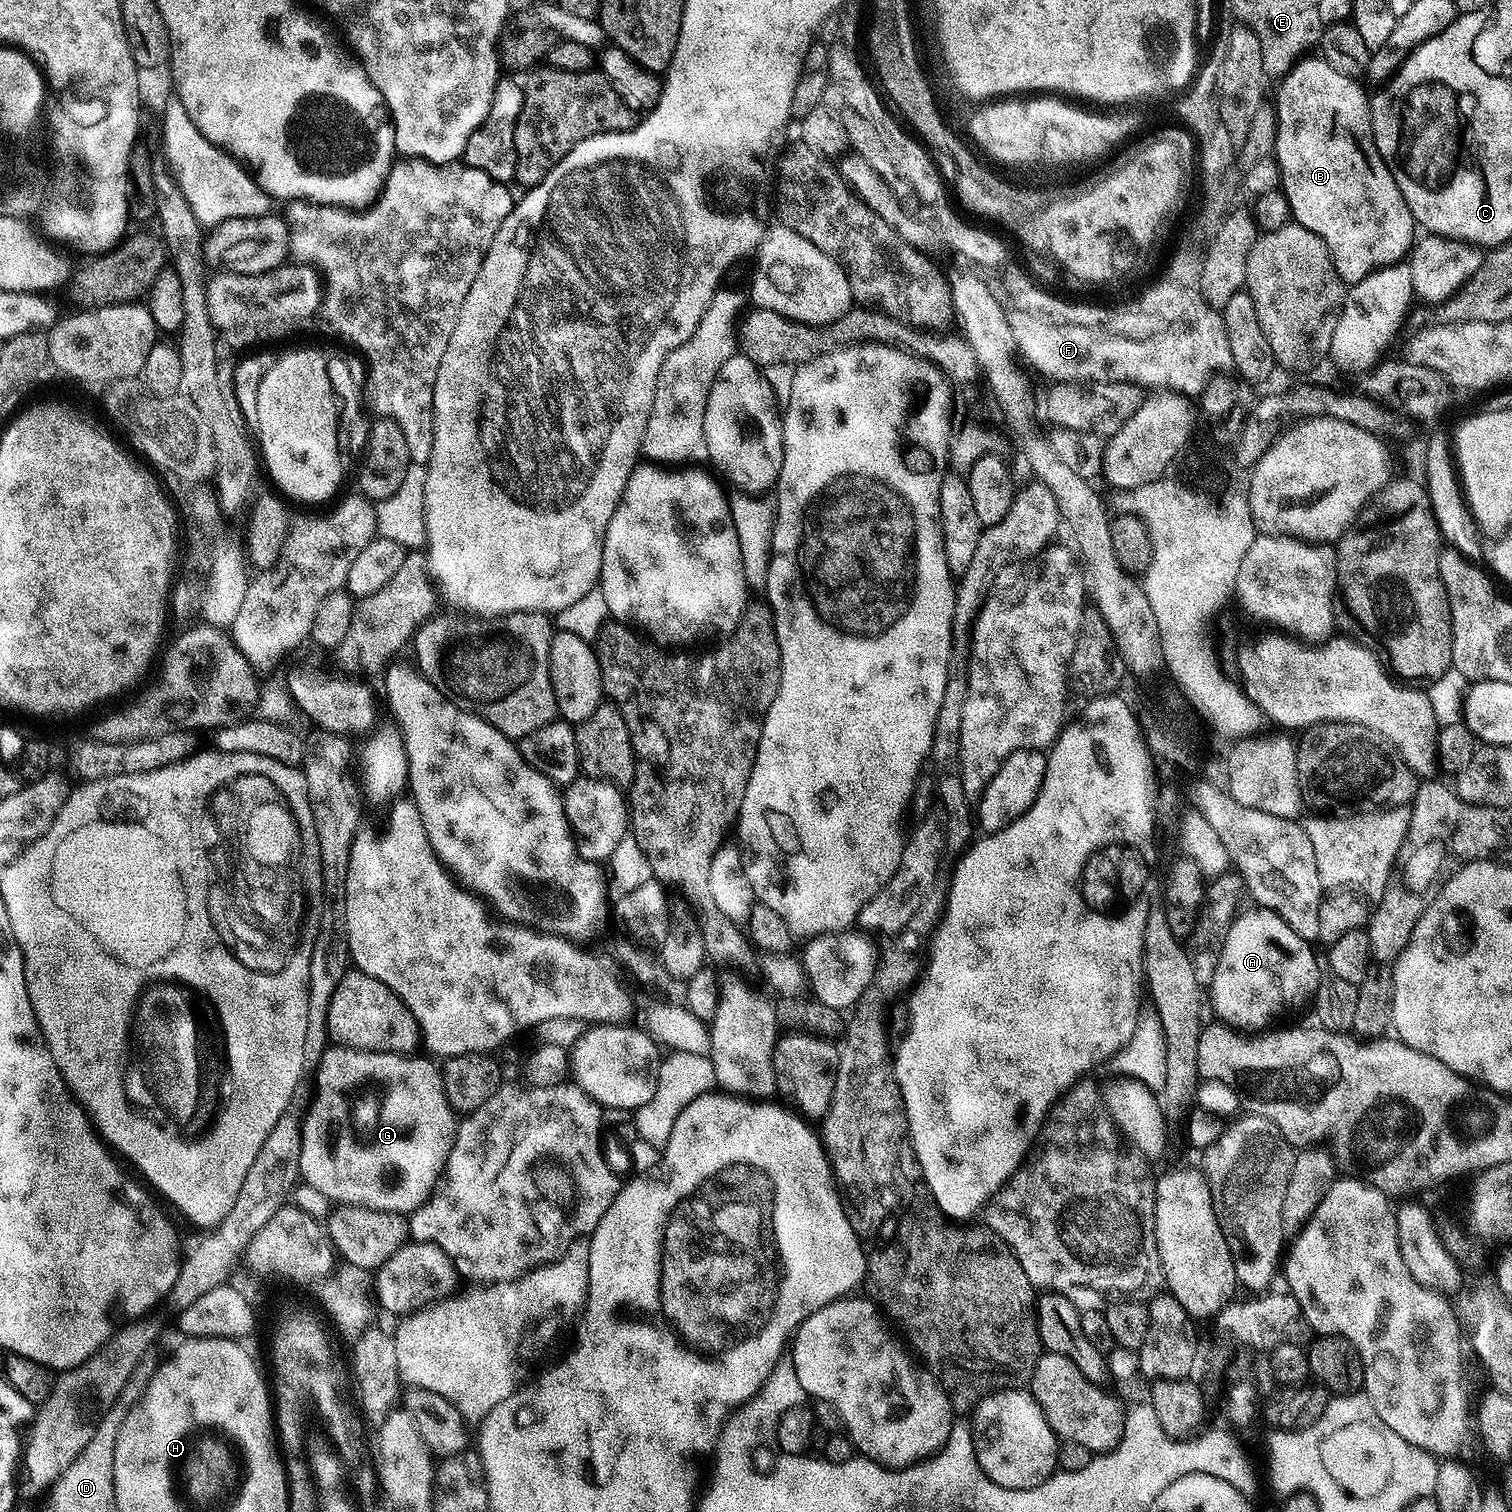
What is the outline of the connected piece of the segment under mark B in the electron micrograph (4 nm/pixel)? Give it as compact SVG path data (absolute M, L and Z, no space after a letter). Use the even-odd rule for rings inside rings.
M1308 54L1293 64L1288 72L1279 77L1276 88L1276 151L1274 159L1280 171L1279 191L1284 193L1286 202L1290 202L1292 220L1300 224L1306 230L1318 234L1322 242L1326 242L1326 250L1330 250L1330 258L1334 262L1334 270L1344 279L1345 285L1351 286L1362 282L1370 273L1376 272L1379 268L1385 268L1391 264L1401 263L1411 253L1418 239L1418 225L1410 214L1410 206L1406 206L1406 198L1402 198L1402 190L1398 190L1398 182L1394 182L1394 174L1386 166L1382 154L1378 154L1378 146L1374 142L1374 130L1372 129L1372 105L1369 93L1364 93L1361 81L1354 76L1338 74L1330 62L1326 62L1319 55Z

